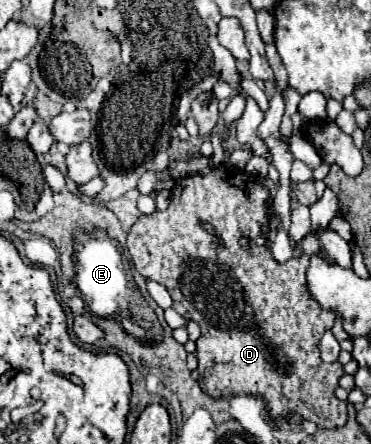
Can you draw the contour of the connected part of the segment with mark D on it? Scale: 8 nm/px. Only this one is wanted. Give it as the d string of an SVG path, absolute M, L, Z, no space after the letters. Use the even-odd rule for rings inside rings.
M214 168L210 174L194 174L194 176L186 176L182 180L176 182L176 186L172 188L172 200L170 200L170 206L164 210L164 212L154 212L152 216L140 216L132 230L128 232L128 240L126 240L126 246L128 246L128 252L132 256L132 262L134 262L134 268L144 276L144 278L150 278L150 280L156 280L160 284L166 286L166 290L170 292L174 304L172 308L182 314L184 318L188 320L194 320L202 334L200 338L196 340L196 358L198 358L198 372L200 372L200 388L212 396L212 398L228 398L228 396L244 396L244 394L250 394L250 396L260 396L266 404L266 410L270 414L270 418L278 420L288 420L288 414L294 412L298 418L302 420L312 420L318 428L338 428L338 426L344 426L346 424L346 402L340 402L336 396L334 396L334 390L336 390L336 384L338 384L338 378L344 374L342 370L342 364L340 362L334 362L334 364L324 364L322 358L320 358L320 350L318 350L318 342L322 338L322 334L326 330L332 328L334 320L336 320L336 314L332 314L330 310L320 310L320 306L316 306L316 302L312 302L310 294L308 294L308 288L306 288L306 268L308 268L308 258L312 254L316 254L316 250L322 250L320 248L320 240L314 236L314 234L308 234L304 240L302 240L302 250L304 254L300 258L290 258L286 264L278 264L274 258L272 258L272 252L268 250L268 244L266 246L256 246L254 244L254 254L248 254L246 248L240 246L240 238L242 236L248 236L250 240L254 240L254 236L260 234L260 224L264 224L268 218L266 218L266 202L270 200L268 196L268 190L262 186L262 180L260 178L254 178L254 176L248 176L246 172L240 172L236 168ZM200 220L206 220L206 222L212 222L216 234L220 236L222 240L222 248L216 248L214 242L212 242L212 234L208 234L198 222Z

